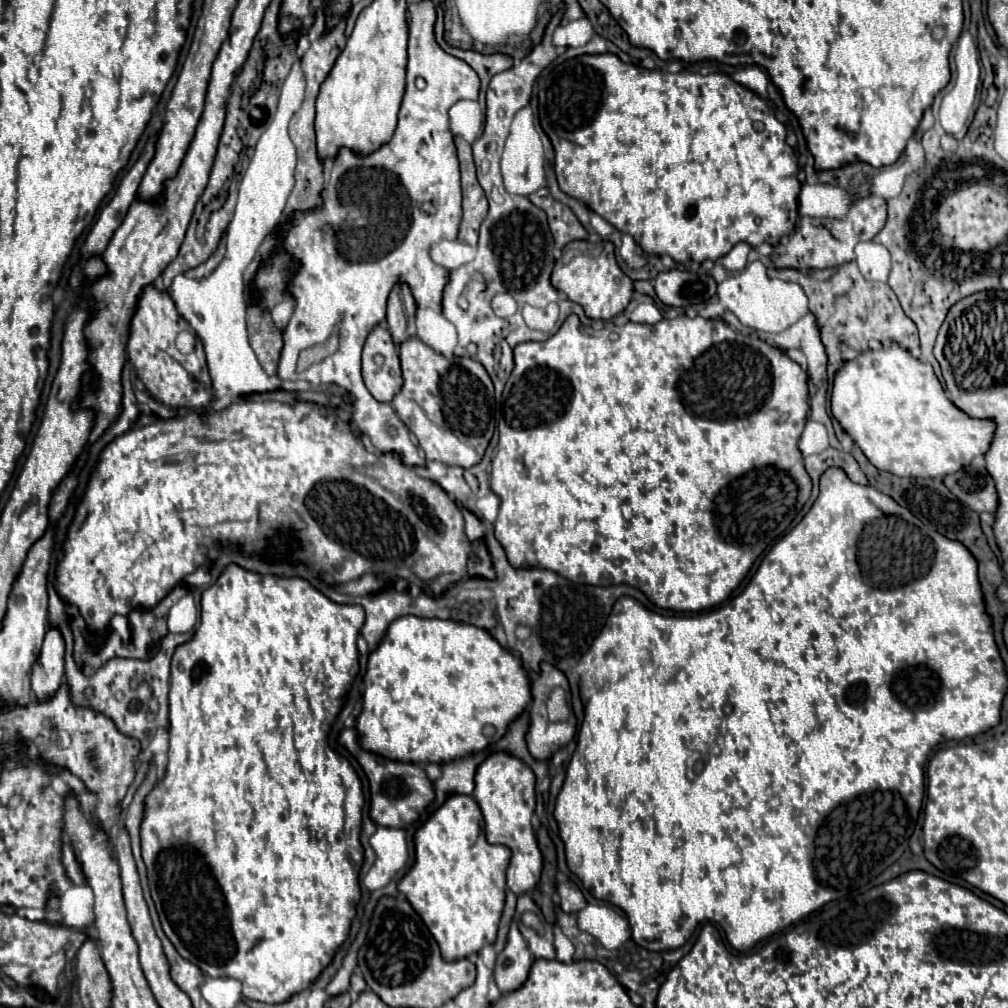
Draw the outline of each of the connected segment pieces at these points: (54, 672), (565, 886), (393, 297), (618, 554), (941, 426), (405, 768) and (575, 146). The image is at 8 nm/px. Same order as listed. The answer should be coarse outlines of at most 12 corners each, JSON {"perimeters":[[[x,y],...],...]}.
{"perimeters":[[[48,627],[32,669],[38,701],[56,693],[64,673],[64,639]],[[572,881],[558,883],[564,913],[586,907],[584,895]],[[406,283],[388,297],[386,325],[394,343],[416,335],[416,301]],[[720,319],[514,347],[516,569],[730,598],[808,375]],[[894,341],[838,369],[832,415],[876,469],[944,477],[994,435]],[[338,743],[372,787],[370,819],[406,829],[434,799],[422,765],[390,761],[358,743]],[[580,55],[540,81],[560,189],[648,255],[798,219],[728,75]]]}

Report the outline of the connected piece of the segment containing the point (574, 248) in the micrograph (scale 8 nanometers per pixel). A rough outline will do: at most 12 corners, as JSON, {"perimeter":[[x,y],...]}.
{"perimeter":[[570,241],[550,281],[590,319],[628,307],[610,241]]}

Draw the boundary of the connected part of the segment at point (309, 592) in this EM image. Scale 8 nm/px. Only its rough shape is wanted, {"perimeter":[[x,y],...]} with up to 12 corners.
{"perimeter":[[226,565],[144,801],[162,929],[282,1003],[348,937],[360,605]]}

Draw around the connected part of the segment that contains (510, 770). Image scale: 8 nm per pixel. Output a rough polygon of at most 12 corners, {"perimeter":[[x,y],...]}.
{"perimeter":[[500,751],[476,769],[486,839],[512,851],[514,893],[536,887],[534,773]]}

